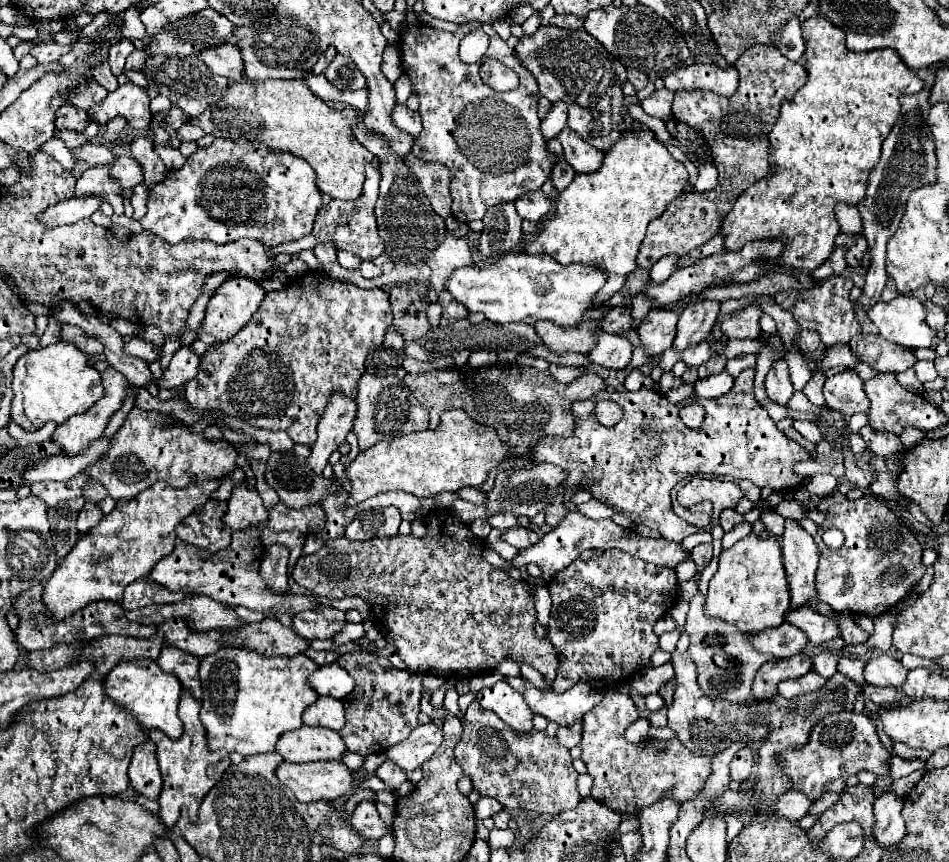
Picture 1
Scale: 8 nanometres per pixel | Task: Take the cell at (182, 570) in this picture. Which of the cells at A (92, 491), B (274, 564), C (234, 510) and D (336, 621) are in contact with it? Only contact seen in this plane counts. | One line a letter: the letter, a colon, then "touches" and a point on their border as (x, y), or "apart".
A: apart
B: touches (264, 579)
C: touches (244, 529)
D: touches (305, 610)

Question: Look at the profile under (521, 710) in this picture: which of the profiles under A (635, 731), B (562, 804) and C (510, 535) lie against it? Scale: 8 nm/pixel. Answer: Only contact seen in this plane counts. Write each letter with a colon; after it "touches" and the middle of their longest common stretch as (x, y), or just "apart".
A: apart
B: touches (502, 719)
C: apart

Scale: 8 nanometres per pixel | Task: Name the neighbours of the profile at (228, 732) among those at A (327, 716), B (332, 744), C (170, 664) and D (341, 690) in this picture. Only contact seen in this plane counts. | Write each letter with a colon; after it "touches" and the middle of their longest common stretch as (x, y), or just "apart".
A: touches (306, 708)
B: touches (286, 732)
C: touches (198, 675)
D: touches (310, 683)

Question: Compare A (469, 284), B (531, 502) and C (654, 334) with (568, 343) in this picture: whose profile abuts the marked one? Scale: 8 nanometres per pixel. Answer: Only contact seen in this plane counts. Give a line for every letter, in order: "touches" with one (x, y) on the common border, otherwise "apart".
A: touches (557, 324)
B: apart
C: apart

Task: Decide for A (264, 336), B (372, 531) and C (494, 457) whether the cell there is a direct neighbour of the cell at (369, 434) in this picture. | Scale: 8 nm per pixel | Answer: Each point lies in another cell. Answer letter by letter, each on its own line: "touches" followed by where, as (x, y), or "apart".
A: touches (357, 382)
B: apart
C: touches (394, 437)

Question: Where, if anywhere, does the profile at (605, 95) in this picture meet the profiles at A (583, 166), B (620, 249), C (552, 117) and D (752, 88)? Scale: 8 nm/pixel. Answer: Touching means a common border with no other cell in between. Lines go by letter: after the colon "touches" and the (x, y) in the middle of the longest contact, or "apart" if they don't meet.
A: touches (584, 140)
B: touches (613, 144)
C: touches (566, 106)
D: apart

